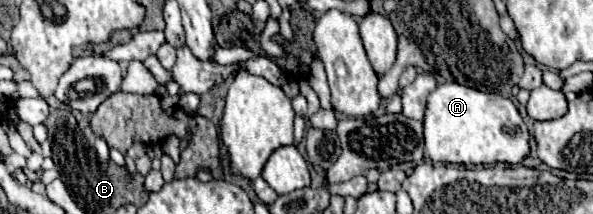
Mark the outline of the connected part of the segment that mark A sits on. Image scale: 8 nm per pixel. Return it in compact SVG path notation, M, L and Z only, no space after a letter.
M458 83L438 85L430 97L424 117L424 155L432 161L440 163L462 163L462 165L492 165L492 163L508 163L518 165L530 155L530 133L526 123L522 121L512 99L502 97L498 93L482 93L478 89L470 89Z

